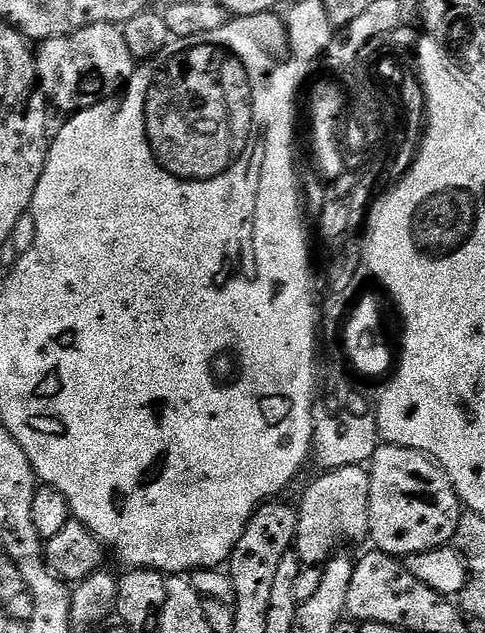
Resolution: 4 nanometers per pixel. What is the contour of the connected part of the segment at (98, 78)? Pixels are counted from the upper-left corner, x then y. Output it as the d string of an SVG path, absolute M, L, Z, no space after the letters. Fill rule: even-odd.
M90 24L70 35L53 36L42 41L35 52L35 65L39 75L39 86L44 97L60 112L71 114L76 109L90 108L92 104L97 104L104 98L114 97L135 73L137 61L133 58L133 54L129 54L129 45L125 43L120 25Z

